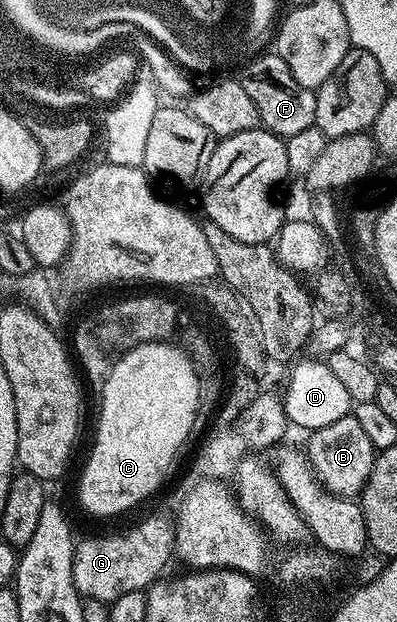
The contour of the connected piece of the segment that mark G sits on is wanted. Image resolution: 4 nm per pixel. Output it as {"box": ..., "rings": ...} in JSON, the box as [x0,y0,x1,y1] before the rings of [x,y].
{"box":[73,519,175,604],"rings":[[[145,519],[122,535],[97,535],[73,549],[75,589],[85,599],[111,604],[123,593],[145,591],[162,578],[165,566],[175,555],[175,527],[165,519]]]}

